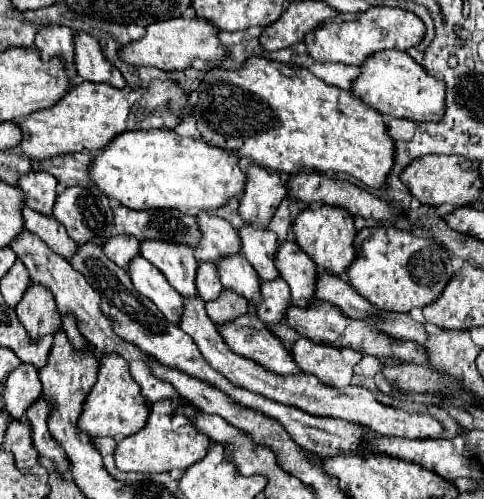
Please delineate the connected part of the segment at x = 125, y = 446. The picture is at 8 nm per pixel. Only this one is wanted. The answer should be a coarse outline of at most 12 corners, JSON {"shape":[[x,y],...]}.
{"shape":[[153,404],[147,426],[123,438],[123,472],[185,470],[205,458],[209,438],[171,430],[171,404]]}

